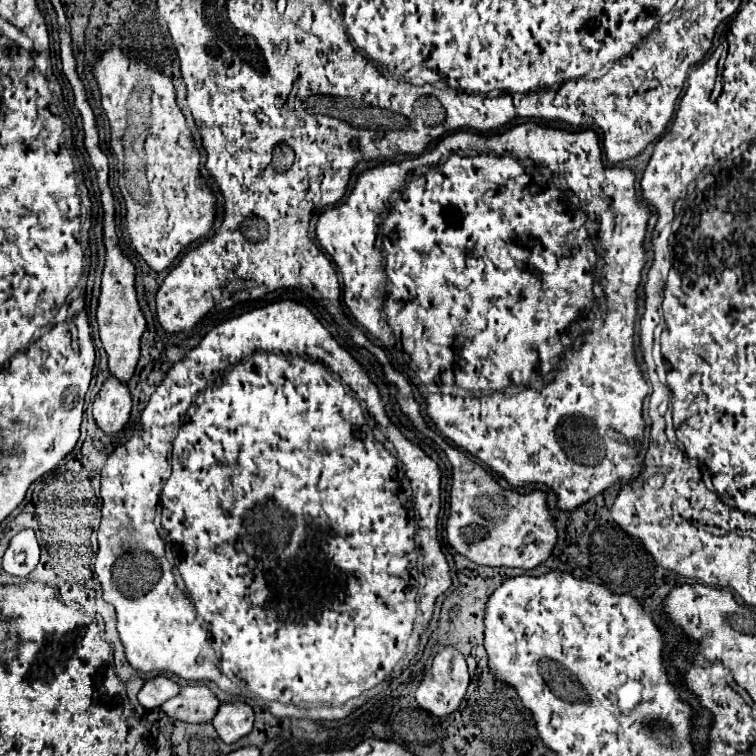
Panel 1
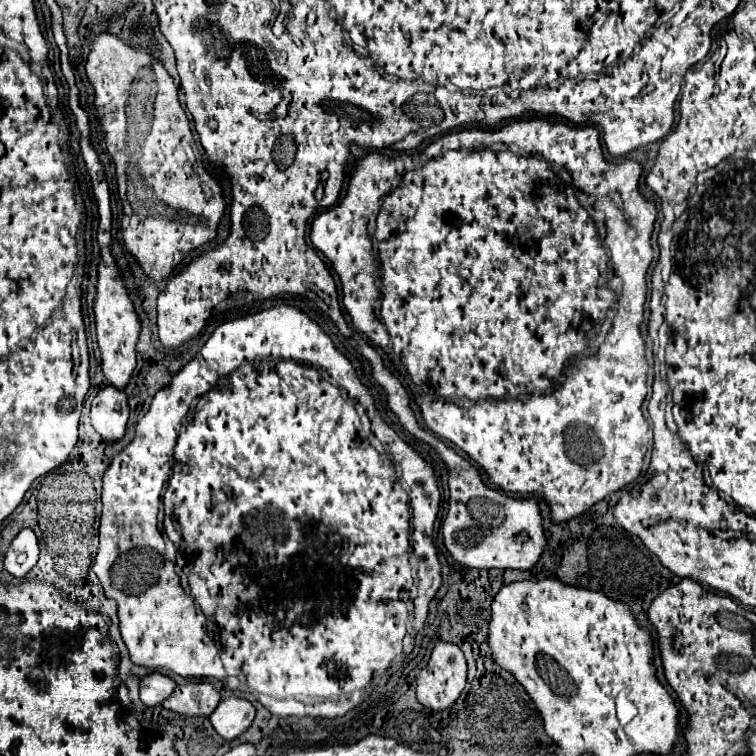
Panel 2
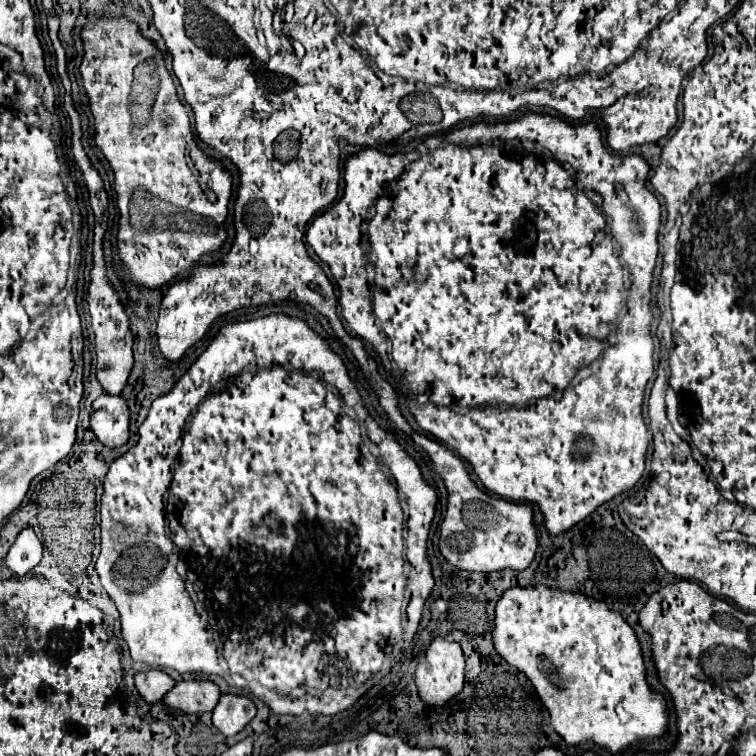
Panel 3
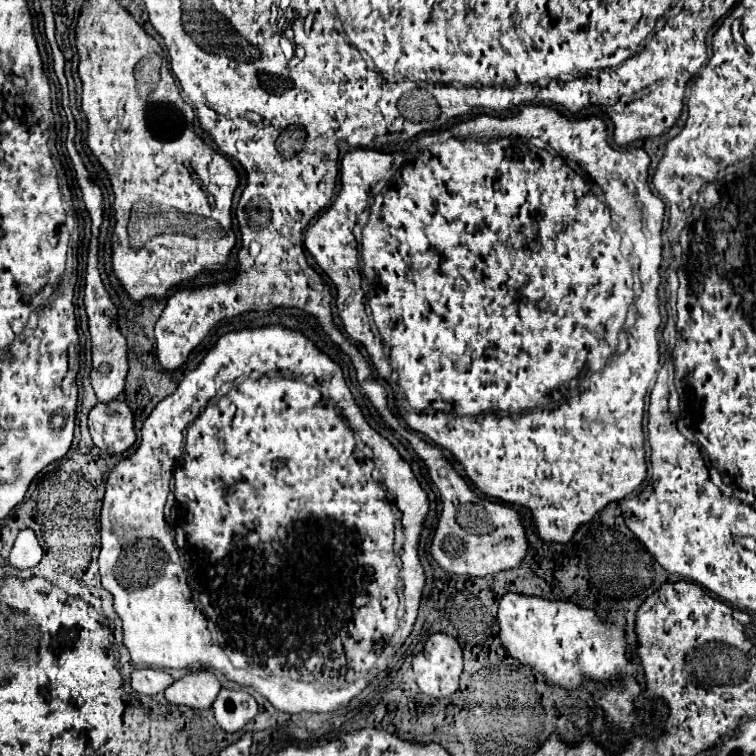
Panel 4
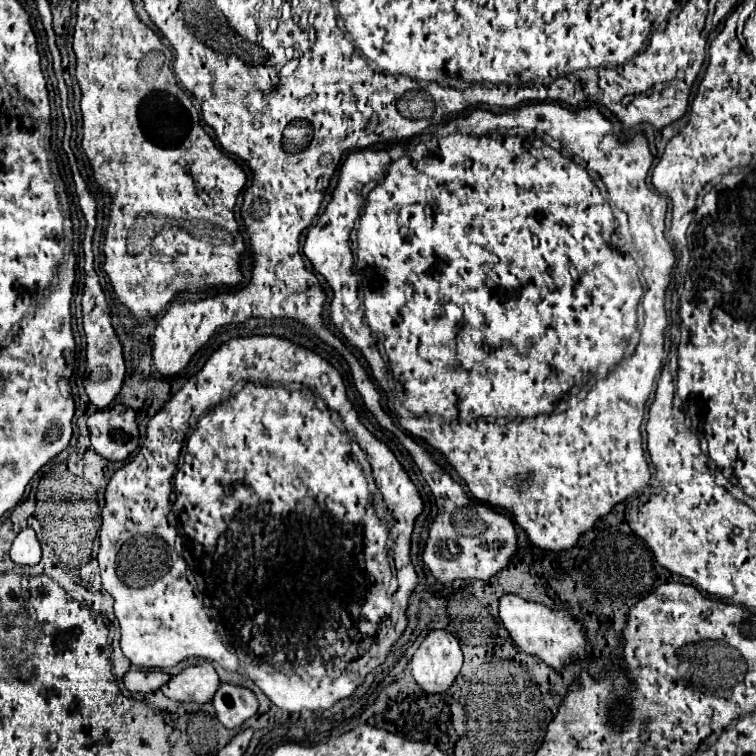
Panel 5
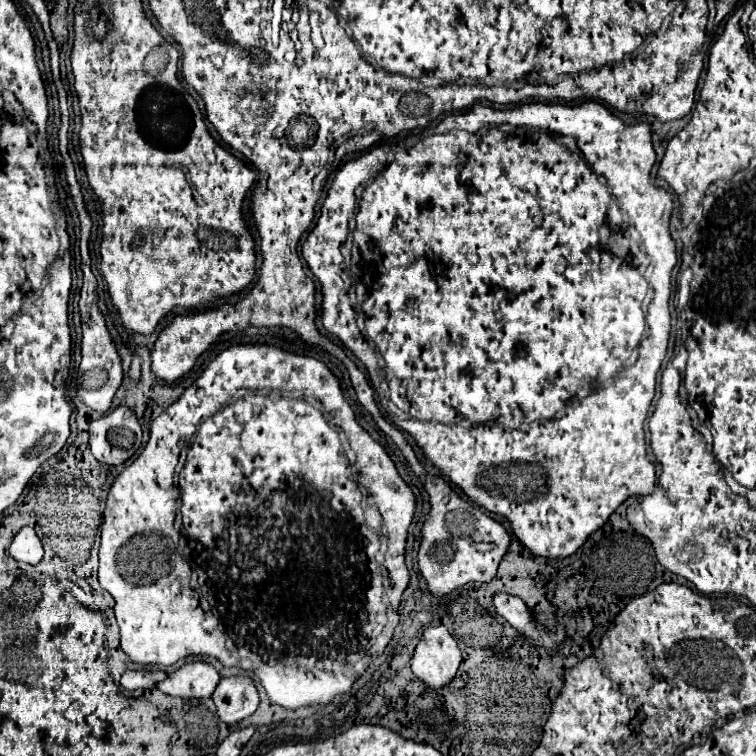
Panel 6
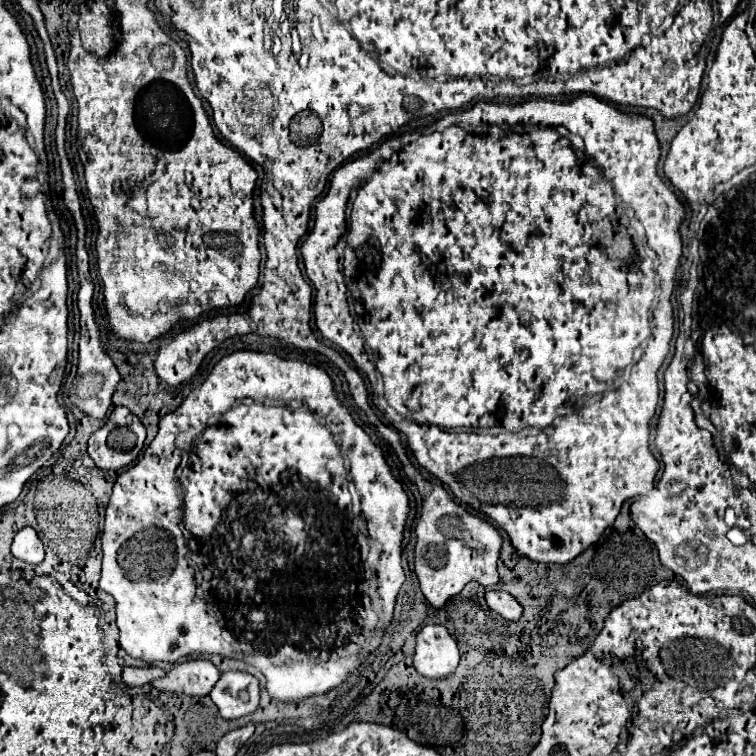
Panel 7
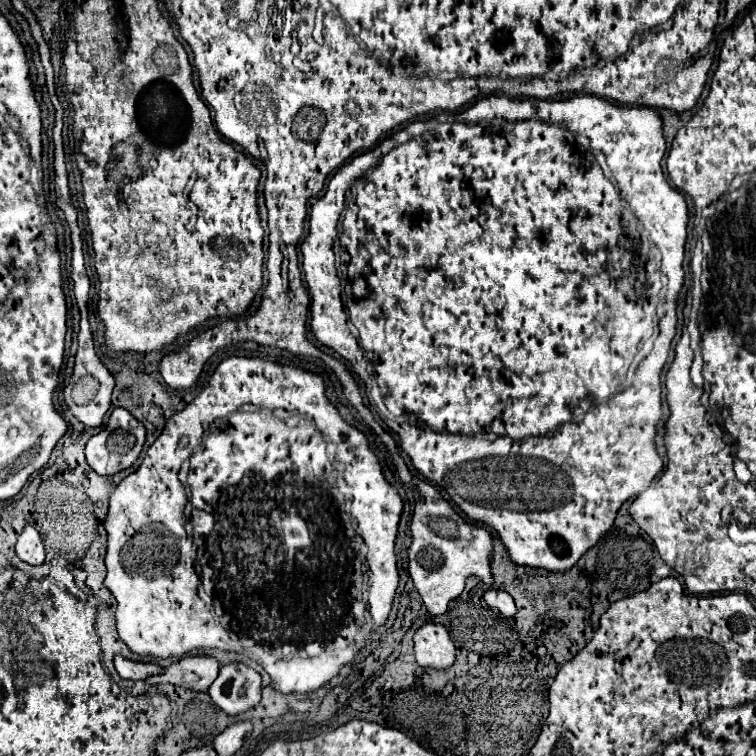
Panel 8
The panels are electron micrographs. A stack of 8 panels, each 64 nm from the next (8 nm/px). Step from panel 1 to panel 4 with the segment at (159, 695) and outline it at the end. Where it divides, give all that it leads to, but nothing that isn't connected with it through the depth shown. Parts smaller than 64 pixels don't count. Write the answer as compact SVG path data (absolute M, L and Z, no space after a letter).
M134 670L132 672L132 688L138 694L146 694L146 696L162 694L172 682L174 678L162 670Z

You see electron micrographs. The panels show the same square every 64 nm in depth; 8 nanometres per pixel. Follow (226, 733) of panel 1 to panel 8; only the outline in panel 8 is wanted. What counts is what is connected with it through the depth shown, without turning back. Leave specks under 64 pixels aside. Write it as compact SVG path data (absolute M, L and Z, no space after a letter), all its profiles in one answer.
M228 664L220 668L208 694L228 716L238 716L260 702L260 688L262 678L256 670L244 664Z

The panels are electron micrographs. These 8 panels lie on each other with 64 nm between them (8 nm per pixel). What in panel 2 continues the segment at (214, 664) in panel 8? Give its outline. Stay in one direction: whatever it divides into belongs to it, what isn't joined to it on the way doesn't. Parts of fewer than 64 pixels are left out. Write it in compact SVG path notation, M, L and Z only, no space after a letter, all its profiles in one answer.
M194 682L178 686L176 692L162 704L166 710L194 718L210 716L220 702L220 694L208 682Z

